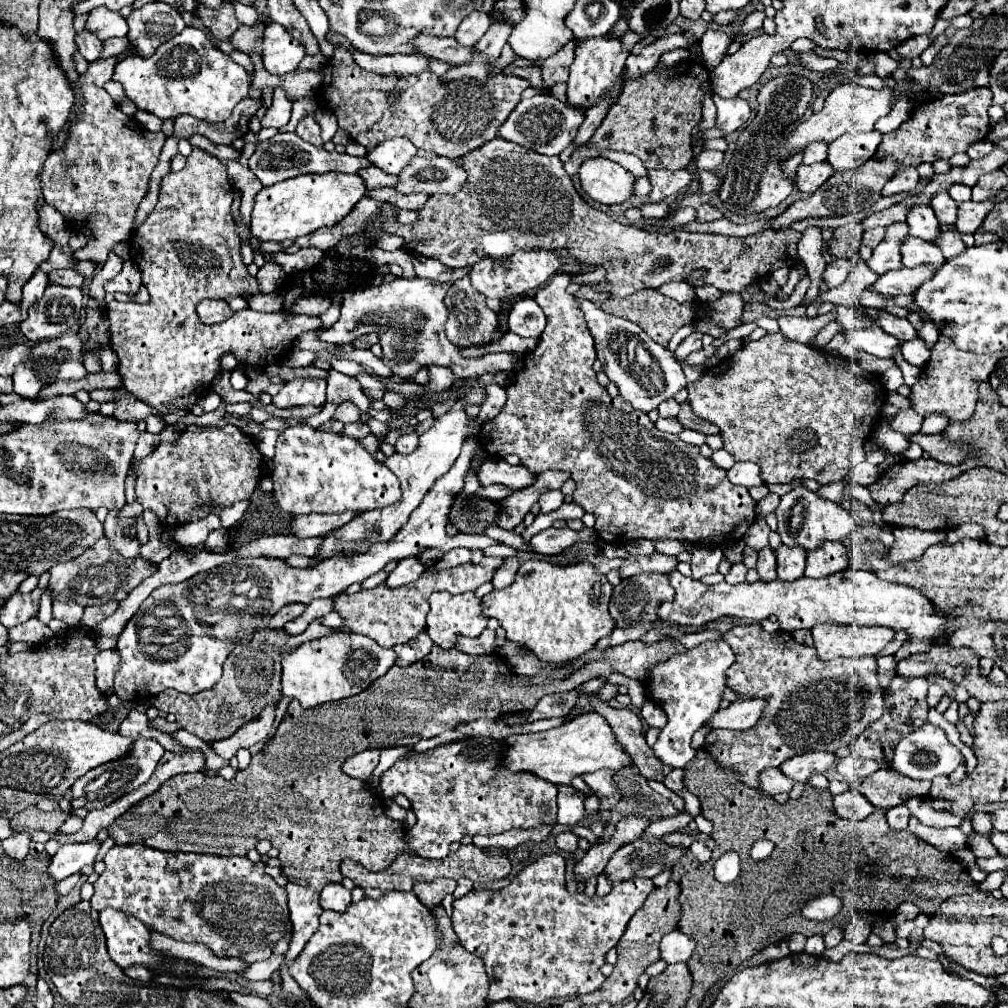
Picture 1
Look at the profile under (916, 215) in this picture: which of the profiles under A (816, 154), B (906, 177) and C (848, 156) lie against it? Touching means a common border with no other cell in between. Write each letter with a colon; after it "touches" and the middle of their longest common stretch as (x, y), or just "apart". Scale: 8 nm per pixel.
A: apart
B: apart
C: apart

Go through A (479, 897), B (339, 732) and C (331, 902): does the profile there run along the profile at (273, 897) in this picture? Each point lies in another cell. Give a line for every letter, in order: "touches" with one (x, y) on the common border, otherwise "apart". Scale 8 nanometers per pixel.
A: apart
B: touches (180, 852)
C: apart

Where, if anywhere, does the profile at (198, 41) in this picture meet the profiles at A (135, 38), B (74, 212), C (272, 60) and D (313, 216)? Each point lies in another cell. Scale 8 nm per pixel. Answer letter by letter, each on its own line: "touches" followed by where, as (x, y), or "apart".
A: touches (159, 45)
B: touches (114, 70)
C: apart
D: apart

